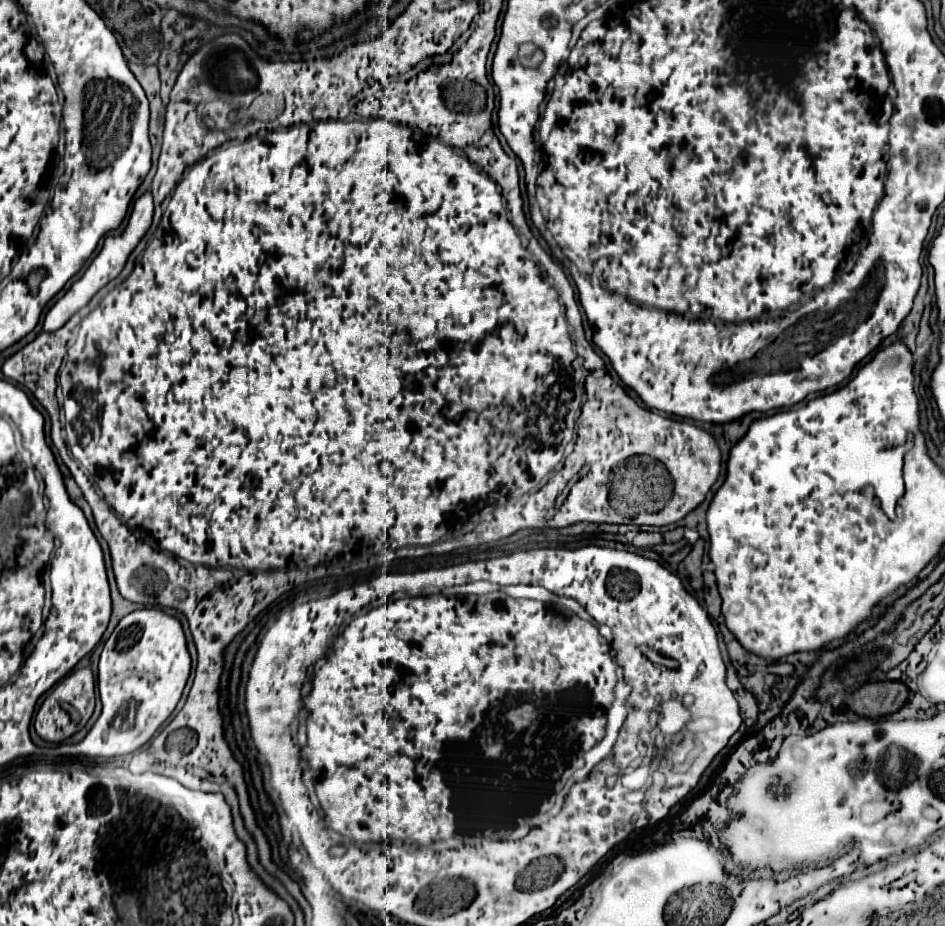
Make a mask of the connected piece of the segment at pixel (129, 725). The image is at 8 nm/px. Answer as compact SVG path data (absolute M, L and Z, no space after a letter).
M142 608L126 614L110 638L104 642L100 662L98 662L98 690L102 702L102 712L92 726L92 730L86 734L84 740L65 748L63 744L63 754L69 756L87 756L96 758L112 758L112 756L122 756L138 750L144 746L152 734L160 728L160 724L172 714L176 708L182 690L186 686L190 674L190 656L186 650L186 640L182 632L182 624L174 618L164 614L162 610L156 608Z

